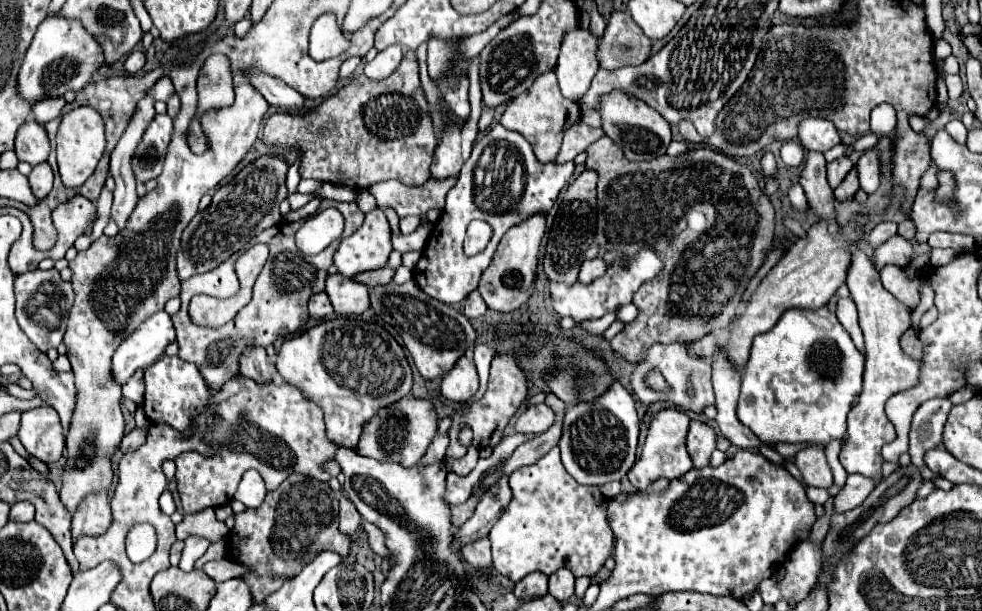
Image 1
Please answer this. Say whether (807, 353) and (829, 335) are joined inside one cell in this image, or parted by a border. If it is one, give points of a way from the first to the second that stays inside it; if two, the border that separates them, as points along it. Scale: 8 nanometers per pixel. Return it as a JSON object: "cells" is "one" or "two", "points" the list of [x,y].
{"cells":"one","points":[[824,350]]}

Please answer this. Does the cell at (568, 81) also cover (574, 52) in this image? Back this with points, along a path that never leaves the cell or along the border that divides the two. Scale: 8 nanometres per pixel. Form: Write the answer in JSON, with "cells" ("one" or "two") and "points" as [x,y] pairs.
{"cells":"one","points":[[570,67]]}

